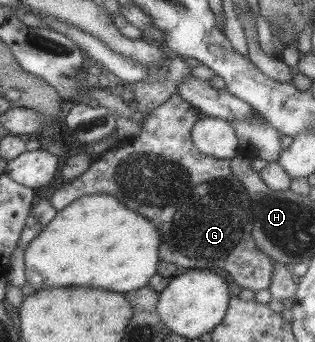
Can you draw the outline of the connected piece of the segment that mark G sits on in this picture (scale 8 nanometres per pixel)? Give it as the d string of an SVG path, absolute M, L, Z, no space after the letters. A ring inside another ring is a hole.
M174 93L164 104L153 108L150 115L140 121L140 134L118 141L116 147L99 154L89 168L75 179L64 182L51 197L51 205L57 210L66 208L77 198L90 194L111 194L130 210L152 220L160 236L186 236L186 238L160 238L160 258L184 268L192 266L192 260L204 262L198 268L219 271L232 278L242 289L254 292L271 285L273 260L262 252L253 239L254 213L252 203L241 180L231 169L231 159L217 159L202 154L194 146L191 132L200 119L196 107Z

